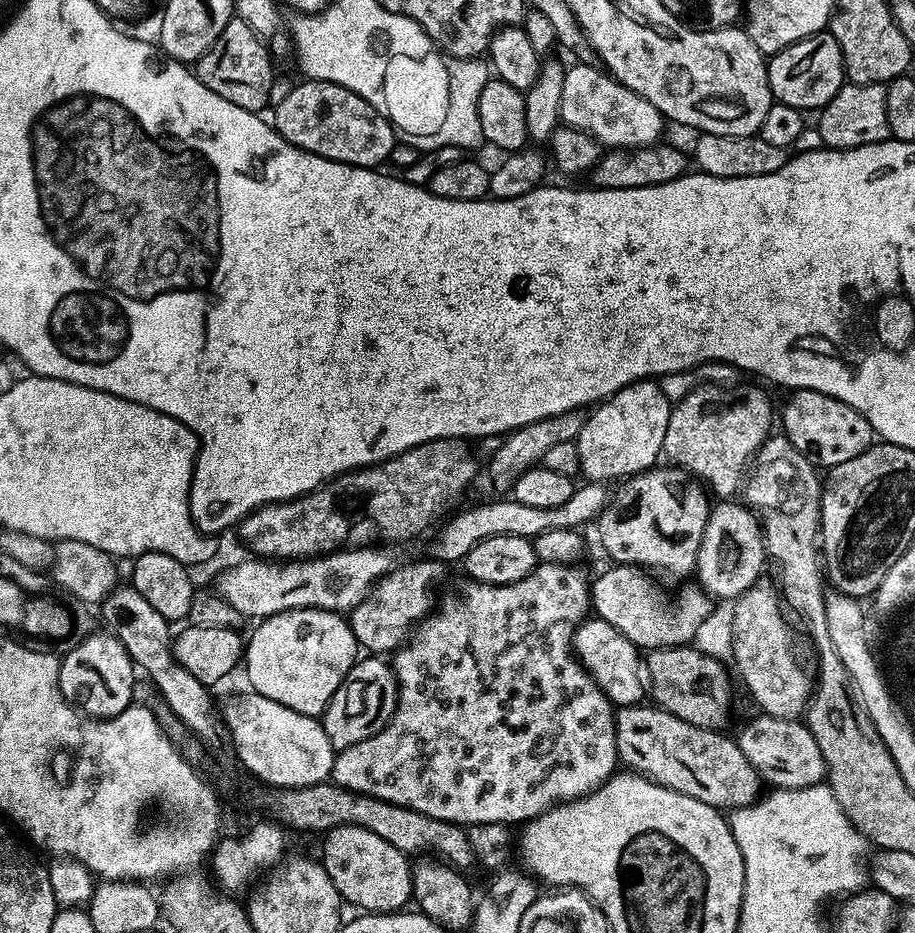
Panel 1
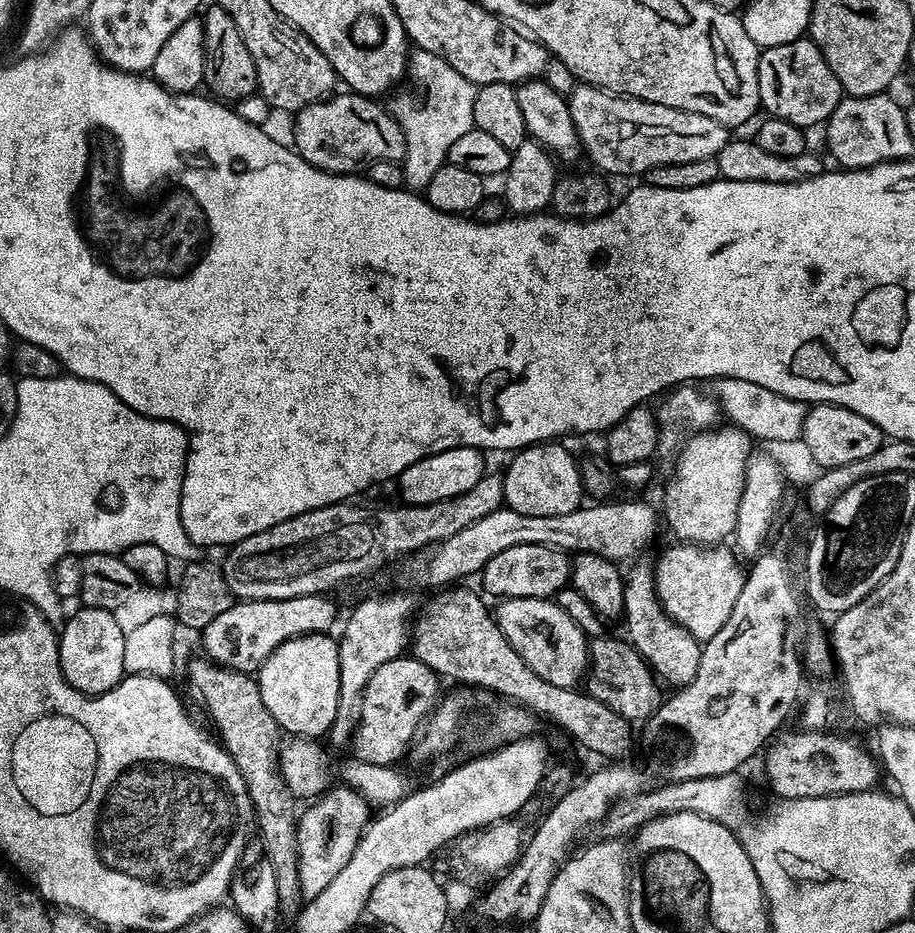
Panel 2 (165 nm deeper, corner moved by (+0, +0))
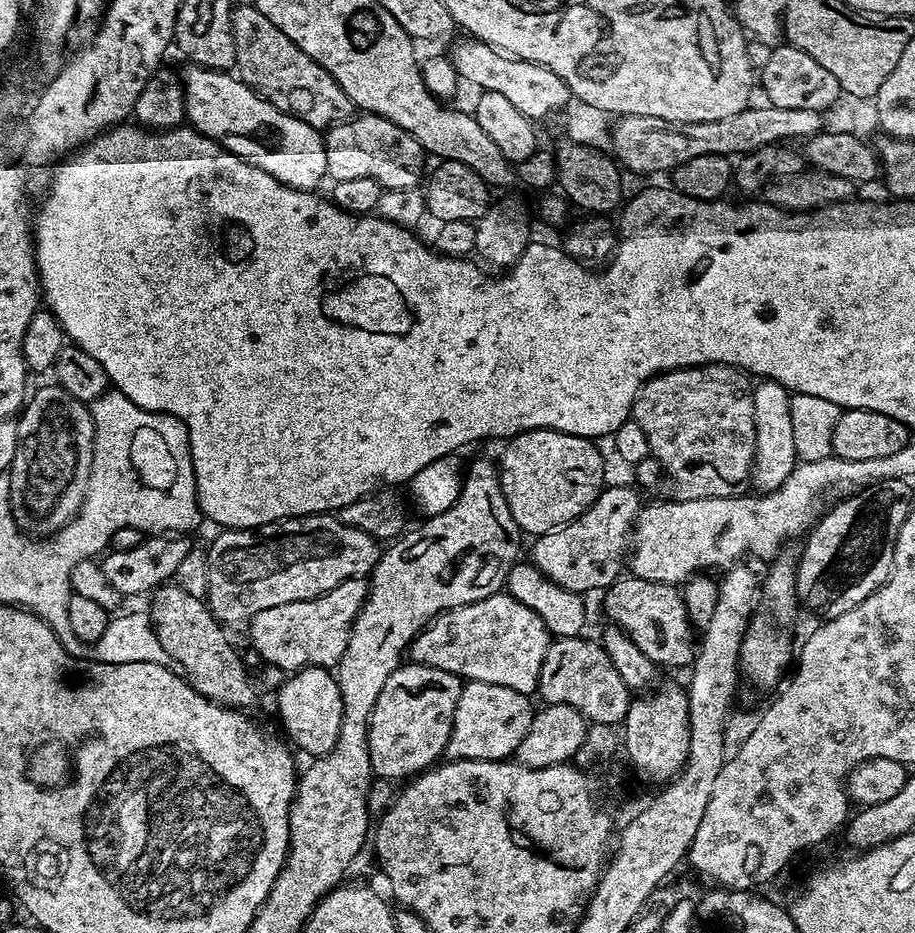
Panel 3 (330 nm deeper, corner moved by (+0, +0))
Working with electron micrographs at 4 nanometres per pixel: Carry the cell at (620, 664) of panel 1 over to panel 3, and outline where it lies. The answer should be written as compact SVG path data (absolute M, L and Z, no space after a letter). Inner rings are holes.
M497 594L451 608L436 616L412 639L410 660L413 664L434 666L459 676L461 681L493 683L527 694L538 689L544 655L550 643L546 625L513 596Z

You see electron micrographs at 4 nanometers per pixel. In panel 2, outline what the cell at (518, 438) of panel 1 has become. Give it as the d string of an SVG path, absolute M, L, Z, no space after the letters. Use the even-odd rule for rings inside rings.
M485 474L478 484L471 487L466 493L458 494L457 497L452 497L449 500L430 502L429 505L410 505L400 502L397 503L397 508L351 508L350 504L348 502L331 504L330 506L322 506L309 512L303 512L297 516L290 517L288 520L278 522L250 538L240 540L238 543L231 545L227 549L228 557L225 558L224 564L222 563L222 571L226 578L226 586L230 586L233 597L240 600L285 600L286 598L298 598L299 596L318 596L331 593L331 588L336 587L338 584L344 584L347 580L356 580L359 576L366 575L367 572L376 572L383 564L390 563L391 560L396 559L398 556L404 558L430 544L437 544L439 541L458 534L458 530L466 530L466 526L471 526L474 522L478 522L478 518L486 518L486 514L494 514L494 510L505 507L504 482L499 475L491 476L491 474Z

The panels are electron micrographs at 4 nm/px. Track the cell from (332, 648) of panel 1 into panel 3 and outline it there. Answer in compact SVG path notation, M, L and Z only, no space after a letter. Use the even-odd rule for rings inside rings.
M306 667L291 673L275 696L280 720L288 731L287 739L297 749L300 747L308 758L325 756L334 750L334 742L338 742L338 730L342 726L342 694L339 682L329 669Z

